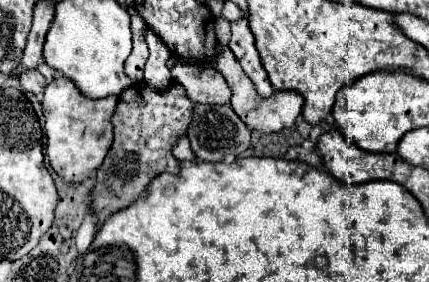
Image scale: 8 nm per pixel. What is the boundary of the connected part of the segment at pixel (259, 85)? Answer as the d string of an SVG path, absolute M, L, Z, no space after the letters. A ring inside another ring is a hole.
M237 19L231 23L231 43L229 49L235 53L237 61L241 63L243 71L249 75L249 79L255 83L255 89L261 93L261 97L269 97L275 89L267 77L267 71L263 69L263 63L259 59L259 53L255 49L255 39L249 31L247 19Z

